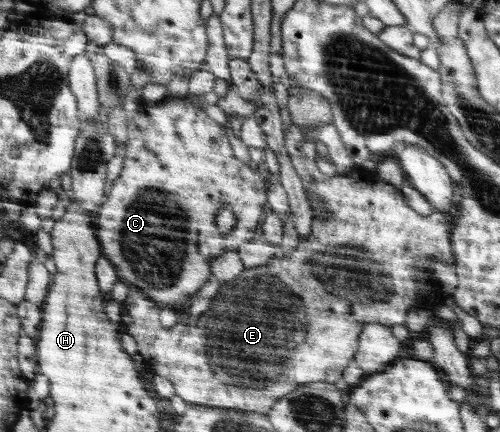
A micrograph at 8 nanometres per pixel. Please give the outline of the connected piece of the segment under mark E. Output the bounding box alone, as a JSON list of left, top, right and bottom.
[120,124,455,414]

